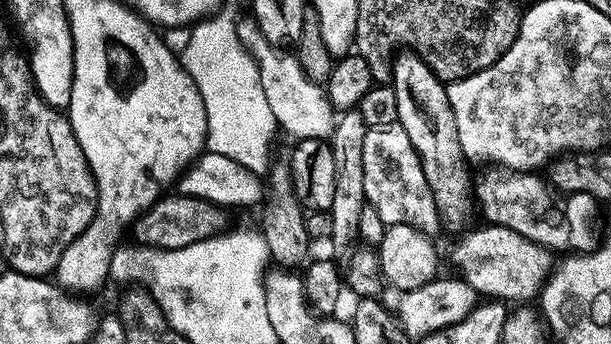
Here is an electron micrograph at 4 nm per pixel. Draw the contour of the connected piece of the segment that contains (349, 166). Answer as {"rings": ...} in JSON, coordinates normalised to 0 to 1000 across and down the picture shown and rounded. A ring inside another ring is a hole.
{"rings":[[[571,320],[552,346],[550,375],[540,398],[547,448],[547,587],[540,608],[545,733],[542,741],[563,773],[573,762],[586,718],[586,642],[592,637],[592,610],[599,602],[599,529],[592,520],[592,413],[599,413],[602,375],[592,355],[588,320]]]}

